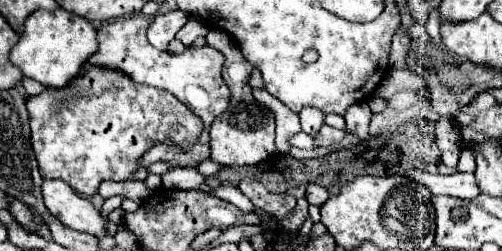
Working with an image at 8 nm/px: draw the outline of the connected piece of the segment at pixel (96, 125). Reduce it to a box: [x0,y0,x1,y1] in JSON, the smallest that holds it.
[28,66,202,196]

